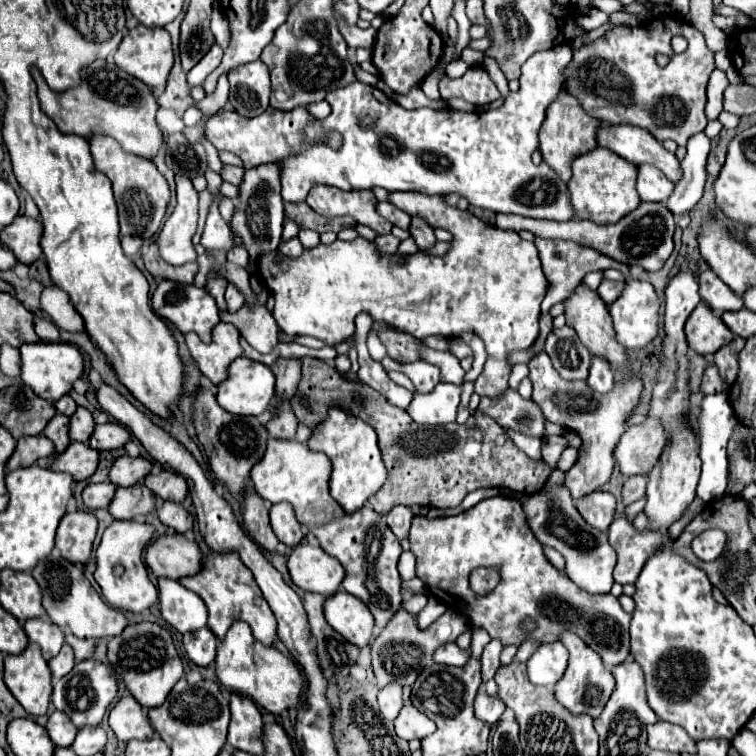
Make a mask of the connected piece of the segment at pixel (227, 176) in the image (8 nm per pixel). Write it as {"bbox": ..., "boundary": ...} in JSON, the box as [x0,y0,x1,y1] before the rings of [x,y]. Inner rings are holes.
{"bbox":[219,164,245,184],"boundary":[[[223,164],[223,170],[221,170],[219,174],[221,174],[221,178],[223,178],[225,182],[231,182],[231,184],[241,184],[241,180],[243,180],[243,172],[245,172],[243,168]]]}

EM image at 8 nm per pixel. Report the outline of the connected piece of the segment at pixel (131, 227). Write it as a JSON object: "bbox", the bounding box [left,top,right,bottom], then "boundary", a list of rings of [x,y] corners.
{"bbox":[89,136,169,240],"boundary":[[[93,136],[89,144],[91,144],[91,156],[95,160],[95,168],[103,172],[113,184],[113,192],[115,192],[115,200],[119,208],[121,236],[129,234],[129,236],[139,236],[143,240],[157,236],[167,204],[169,204],[167,180],[161,176],[161,172],[155,168],[151,160],[123,152],[113,138]]]}

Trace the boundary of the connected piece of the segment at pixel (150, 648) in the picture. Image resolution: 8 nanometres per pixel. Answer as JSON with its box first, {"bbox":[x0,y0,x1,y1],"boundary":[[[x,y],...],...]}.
{"bbox":[107,622,183,708],"boundary":[[[139,622],[139,624],[127,626],[123,634],[109,640],[107,656],[117,676],[125,682],[125,686],[135,696],[135,700],[145,708],[161,706],[167,694],[171,692],[171,688],[183,676],[183,662],[173,646],[173,638],[159,624]]]}

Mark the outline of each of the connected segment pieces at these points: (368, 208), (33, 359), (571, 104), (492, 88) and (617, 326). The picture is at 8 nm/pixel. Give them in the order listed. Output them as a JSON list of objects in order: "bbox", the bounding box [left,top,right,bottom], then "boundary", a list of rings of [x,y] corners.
[{"bbox":[309,184,393,234],"boundary":[[[315,184],[309,190],[309,206],[321,216],[351,216],[359,224],[365,224],[379,234],[389,234],[393,224],[377,214],[377,198],[371,190],[345,192],[335,186]]]},{"bbox":[19,342,83,402],"boundary":[[[35,342],[35,344],[23,344],[19,352],[21,352],[21,362],[23,362],[21,380],[27,386],[31,386],[37,396],[49,402],[55,402],[61,396],[65,396],[73,388],[73,382],[83,376],[83,354],[73,344]]]},{"bbox":[541,92,599,184],"boundary":[[[561,92],[557,96],[557,100],[549,106],[547,110],[547,120],[541,128],[541,154],[543,154],[543,162],[547,162],[557,174],[559,178],[567,184],[569,178],[571,178],[571,162],[581,156],[581,154],[587,154],[589,150],[597,148],[597,130],[599,130],[599,120],[597,118],[591,118],[589,114],[583,112],[583,108],[579,106],[579,102],[567,94],[567,92]]]},{"bbox":[439,68,501,106],"boundary":[[[469,68],[461,78],[451,80],[447,76],[441,78],[439,82],[439,92],[443,100],[449,100],[453,96],[463,98],[475,106],[485,106],[491,104],[493,100],[501,98],[497,86],[489,78],[489,74],[483,68]]]},{"bbox":[609,280,659,348],"boundary":[[[627,280],[623,294],[609,306],[609,314],[613,318],[615,338],[625,348],[641,348],[649,344],[657,336],[657,320],[659,320],[659,296],[649,282]]]}]

